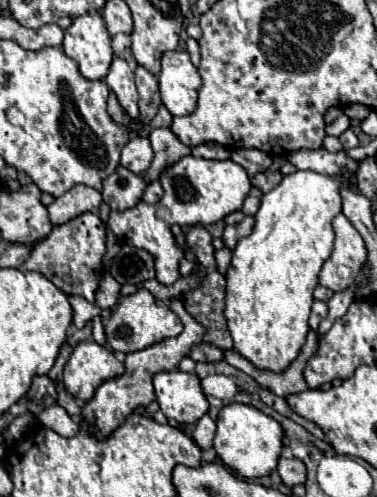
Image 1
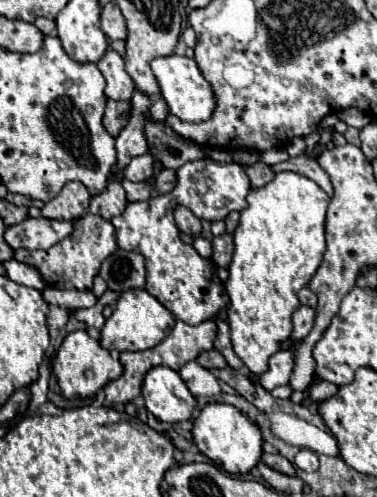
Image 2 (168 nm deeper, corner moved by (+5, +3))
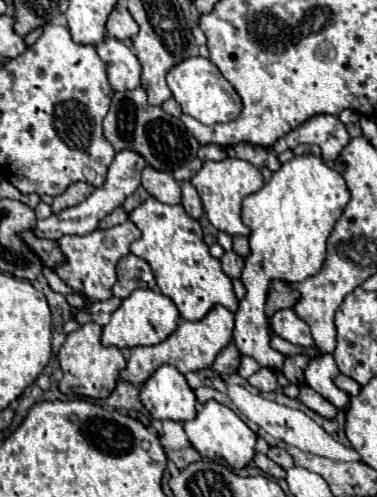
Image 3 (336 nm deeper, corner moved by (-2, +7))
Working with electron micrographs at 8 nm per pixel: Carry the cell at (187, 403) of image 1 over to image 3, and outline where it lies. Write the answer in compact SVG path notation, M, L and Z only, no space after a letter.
M168 364L160 366L142 386L140 400L158 420L192 420L196 416L196 394L184 374Z

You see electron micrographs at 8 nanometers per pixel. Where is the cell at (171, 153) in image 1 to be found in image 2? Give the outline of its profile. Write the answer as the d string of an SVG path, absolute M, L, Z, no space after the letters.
M123 182L123 188L127 192L127 200L129 202L139 202L139 200L147 200L153 194L153 186L151 184L141 184L141 182Z

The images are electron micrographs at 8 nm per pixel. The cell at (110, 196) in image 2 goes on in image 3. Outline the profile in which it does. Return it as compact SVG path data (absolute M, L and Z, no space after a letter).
M120 206L120 208L116 208L116 212L110 212L110 214L104 218L104 222L100 220L100 228L112 228L112 226L122 224L122 222L126 222L126 220L128 220L128 214L126 214L124 208Z

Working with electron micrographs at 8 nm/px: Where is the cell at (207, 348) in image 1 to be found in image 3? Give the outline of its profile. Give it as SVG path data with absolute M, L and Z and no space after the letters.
M232 339L228 346L222 348L220 354L216 356L212 370L222 376L222 374L234 374L238 370L238 366L240 366L240 352Z

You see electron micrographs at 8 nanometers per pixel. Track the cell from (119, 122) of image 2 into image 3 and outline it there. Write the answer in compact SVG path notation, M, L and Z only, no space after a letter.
M136 88L130 92L116 92L110 104L110 110L104 118L104 136L112 142L116 152L120 150L136 150L148 166L172 172L196 158L196 152L200 148L198 140L184 128L180 118L174 118L166 114L160 106L150 106L146 102L144 88Z

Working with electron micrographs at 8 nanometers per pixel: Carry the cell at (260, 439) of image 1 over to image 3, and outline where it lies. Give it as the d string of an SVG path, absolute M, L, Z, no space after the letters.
M208 400L194 420L184 422L184 430L188 434L190 444L206 458L222 458L228 466L236 470L248 466L254 458L254 452L256 452L254 446L256 446L258 436L240 420L236 412L232 412L228 406L216 400Z

